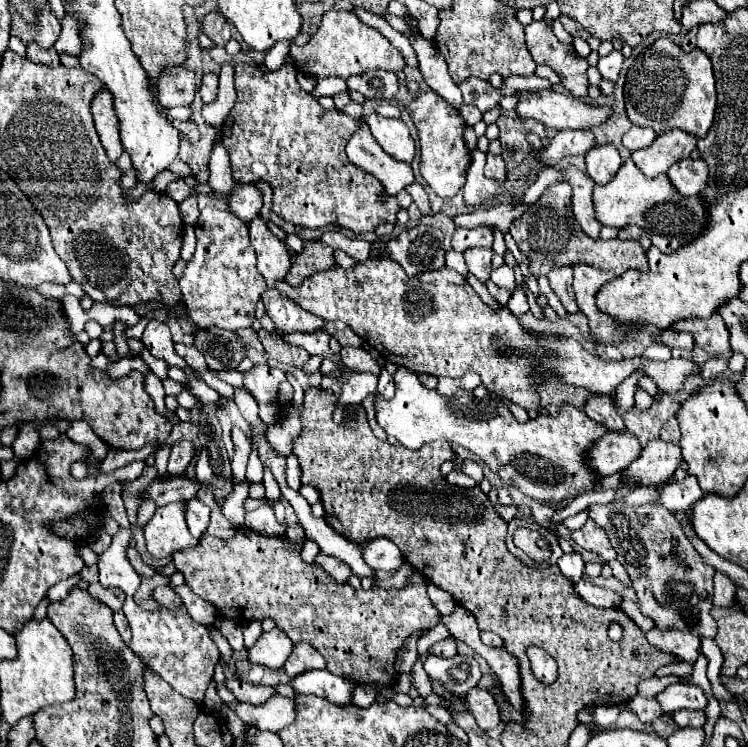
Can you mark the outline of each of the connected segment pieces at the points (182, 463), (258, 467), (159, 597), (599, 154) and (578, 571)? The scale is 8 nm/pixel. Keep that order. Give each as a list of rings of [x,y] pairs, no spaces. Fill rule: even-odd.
[[[181,440],[173,446],[171,450],[171,458],[169,458],[169,466],[167,466],[167,474],[185,474],[185,470],[189,468],[189,464],[193,462],[193,456],[197,452],[197,446],[191,440]]]
[[[252,441],[252,451],[247,463],[246,478],[255,484],[263,481],[263,464],[259,459],[257,446],[254,441]]]
[[[163,586],[163,588],[155,588],[155,600],[163,606],[163,608],[177,608],[181,606],[181,598],[179,594],[171,588],[171,586]]]
[[[605,144],[585,154],[585,164],[587,164],[587,174],[591,180],[595,180],[597,184],[607,184],[621,168],[621,156],[615,146]]]
[[[571,552],[571,554],[563,554],[559,560],[557,560],[557,566],[561,572],[567,574],[569,580],[573,582],[579,582],[583,578],[583,570],[585,570],[585,562],[581,558],[579,552]]]

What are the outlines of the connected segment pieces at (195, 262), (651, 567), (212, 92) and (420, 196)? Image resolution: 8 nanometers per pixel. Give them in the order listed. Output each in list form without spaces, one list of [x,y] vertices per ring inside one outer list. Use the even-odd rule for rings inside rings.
[[[207,206],[195,224],[197,248],[179,280],[187,312],[197,328],[219,326],[223,330],[243,330],[255,320],[255,306],[267,290],[263,276],[255,266],[255,252],[249,242],[247,224],[231,212]]]
[[[625,502],[593,504],[589,506],[589,518],[607,532],[617,560],[631,578],[643,614],[653,618],[659,628],[677,628],[699,638],[715,638],[717,622],[711,616],[715,570],[693,550],[667,508],[659,504],[629,506]]]
[[[205,74],[201,80],[201,86],[199,86],[199,94],[201,94],[203,104],[215,100],[217,88],[219,88],[219,76],[217,74]]]
[[[419,182],[409,184],[405,190],[411,194],[413,202],[419,206],[419,210],[421,210],[421,214],[423,214],[423,216],[431,214],[431,210],[429,210],[429,198],[427,198],[427,194],[425,194],[425,190],[423,190],[423,186],[421,186]]]

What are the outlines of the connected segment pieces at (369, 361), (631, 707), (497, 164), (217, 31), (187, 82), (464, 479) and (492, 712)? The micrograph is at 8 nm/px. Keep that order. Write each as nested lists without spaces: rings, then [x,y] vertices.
[[[347,346],[341,350],[341,360],[347,368],[355,370],[355,372],[371,372],[371,374],[379,374],[381,366],[379,362],[365,350],[365,348],[353,348]]]
[[[633,698],[629,704],[623,706],[623,710],[635,714],[641,722],[653,722],[663,716],[661,708],[657,708],[657,700],[653,698]]]
[[[487,154],[487,164],[485,164],[485,176],[491,178],[491,180],[497,180],[497,182],[503,182],[505,180],[505,162],[501,156],[491,156]]]
[[[209,12],[203,22],[201,22],[201,30],[205,36],[209,36],[217,46],[225,46],[232,37],[231,26],[225,16],[221,16],[219,12]]]
[[[163,68],[157,78],[157,100],[163,108],[173,106],[189,106],[195,96],[195,76],[187,70]]]
[[[459,470],[449,472],[445,480],[447,480],[449,484],[453,484],[453,486],[463,486],[463,488],[475,488],[475,486],[477,486],[477,482],[475,482],[473,478],[465,476],[465,474],[463,474],[463,472],[459,472]]]
[[[472,688],[464,696],[464,699],[469,705],[471,714],[475,716],[475,720],[477,720],[477,724],[481,728],[491,730],[491,728],[495,728],[501,722],[495,698],[489,692],[485,692],[481,688]]]

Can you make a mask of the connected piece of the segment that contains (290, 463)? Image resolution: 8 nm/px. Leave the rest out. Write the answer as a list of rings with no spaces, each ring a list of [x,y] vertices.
[[[293,454],[287,456],[287,464],[285,464],[285,482],[289,488],[299,490],[301,488],[301,468],[297,464],[297,458]]]

